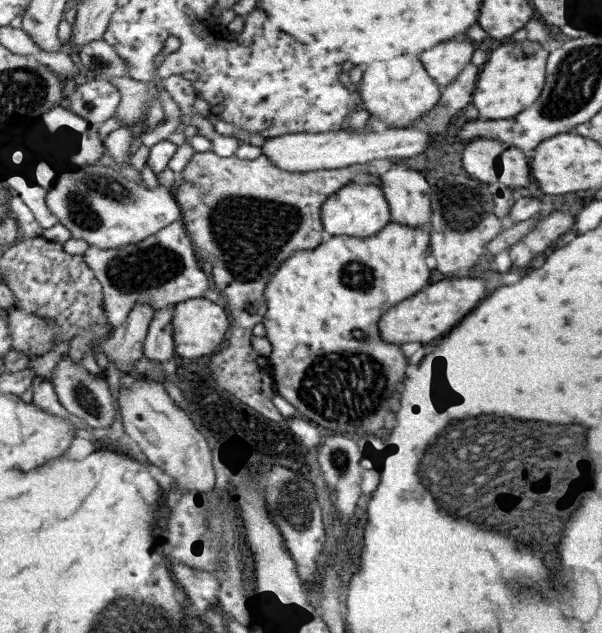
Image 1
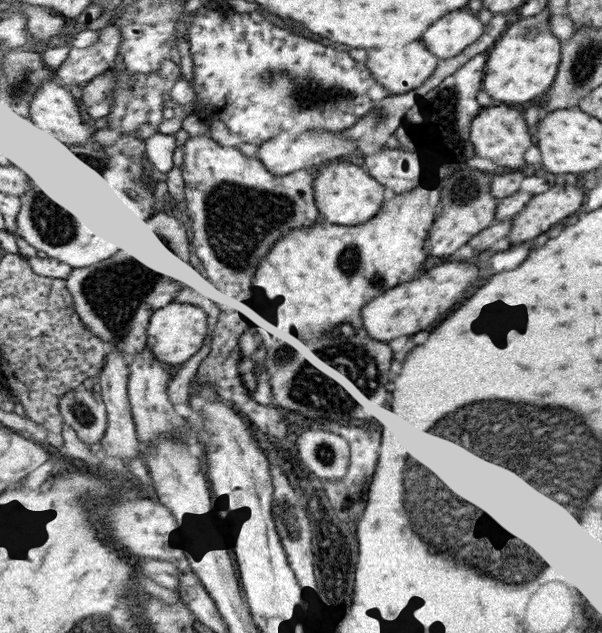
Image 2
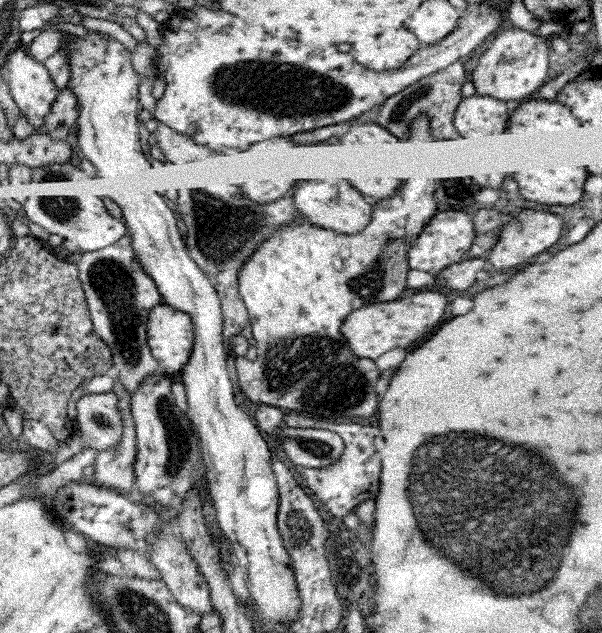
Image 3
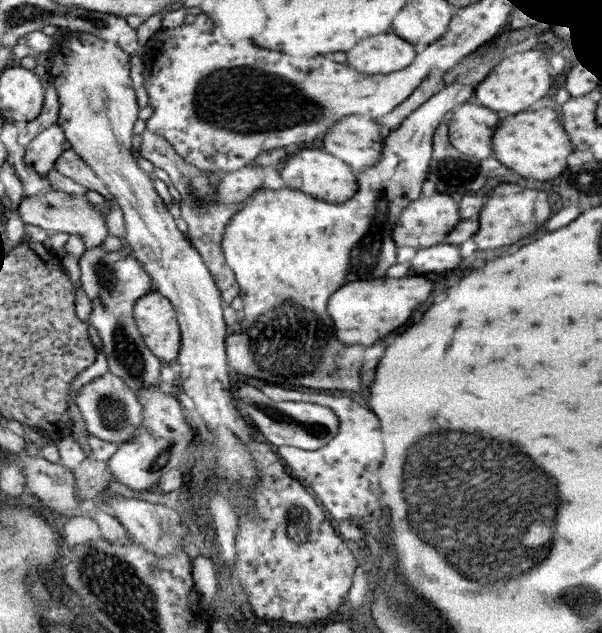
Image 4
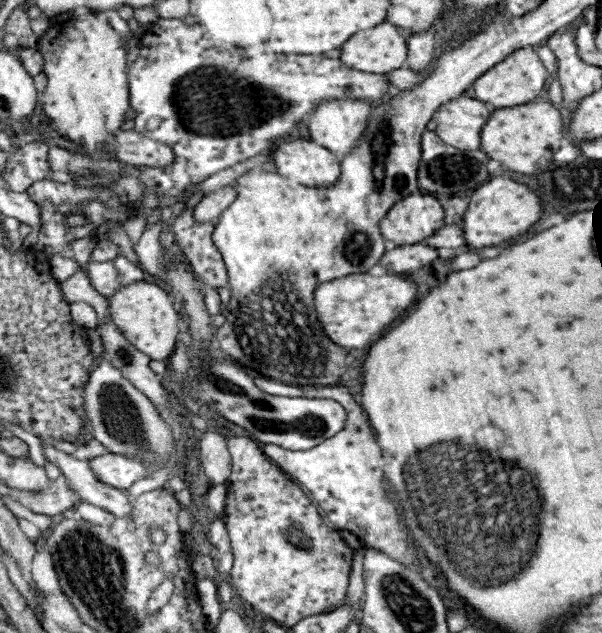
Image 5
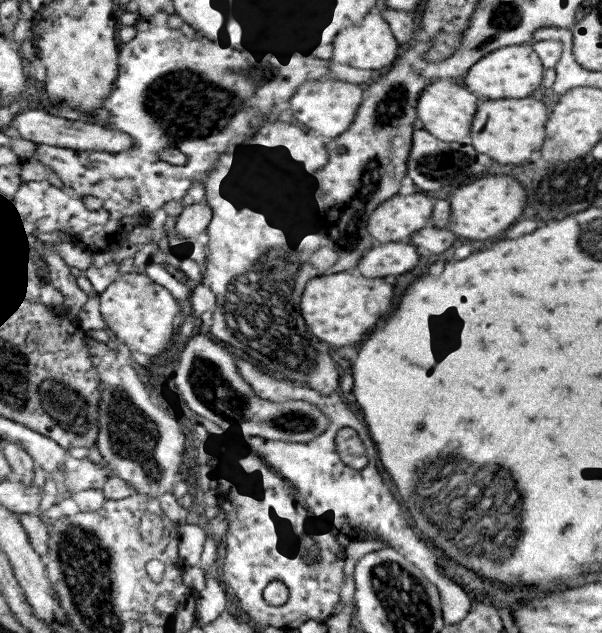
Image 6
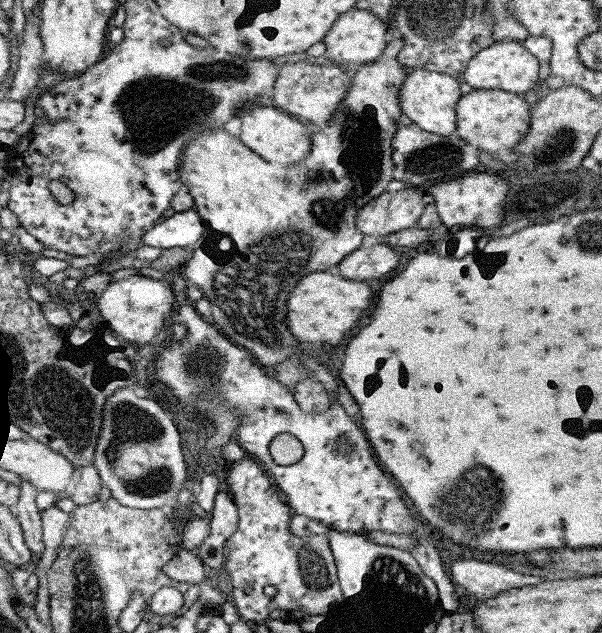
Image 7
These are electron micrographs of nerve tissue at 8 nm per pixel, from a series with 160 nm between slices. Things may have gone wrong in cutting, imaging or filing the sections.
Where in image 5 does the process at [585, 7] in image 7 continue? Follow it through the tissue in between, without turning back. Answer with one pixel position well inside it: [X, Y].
[578, 79]

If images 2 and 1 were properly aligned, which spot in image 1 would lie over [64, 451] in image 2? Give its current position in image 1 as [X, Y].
[71, 442]

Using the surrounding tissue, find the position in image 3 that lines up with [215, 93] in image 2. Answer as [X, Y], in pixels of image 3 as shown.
[200, 98]

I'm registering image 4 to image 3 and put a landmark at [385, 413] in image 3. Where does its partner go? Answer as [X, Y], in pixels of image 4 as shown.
[384, 400]

